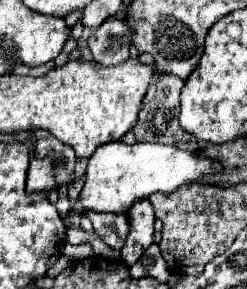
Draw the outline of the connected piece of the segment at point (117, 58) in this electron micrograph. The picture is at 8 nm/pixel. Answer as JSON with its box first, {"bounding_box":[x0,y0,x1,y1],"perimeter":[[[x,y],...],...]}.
{"bounding_box":[89,17,133,65],"perimeter":[[[117,17],[107,19],[89,39],[93,59],[101,65],[117,65],[129,59],[131,37],[133,29],[129,29],[125,21],[119,21]]]}

